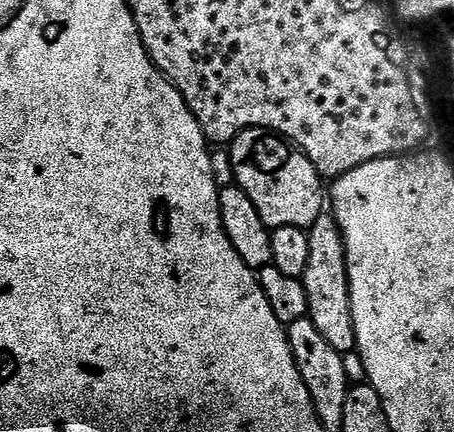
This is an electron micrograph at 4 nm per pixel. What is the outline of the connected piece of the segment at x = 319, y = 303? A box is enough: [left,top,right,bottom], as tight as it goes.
[302,213,356,352]

